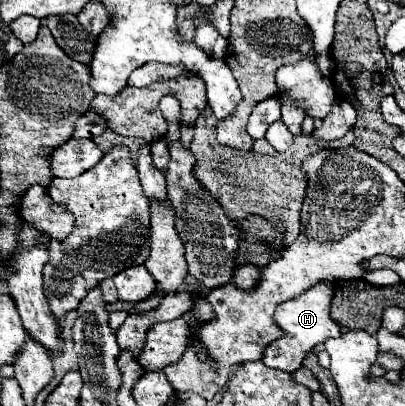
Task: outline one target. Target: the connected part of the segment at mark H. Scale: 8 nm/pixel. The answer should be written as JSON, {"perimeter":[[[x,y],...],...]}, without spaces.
{"perimeter":[[[319,282],[313,288],[309,288],[305,294],[301,294],[299,298],[279,304],[275,310],[275,322],[279,324],[279,328],[285,330],[285,336],[277,338],[265,348],[263,362],[269,368],[295,372],[301,366],[305,354],[311,352],[319,342],[325,342],[327,338],[341,334],[341,326],[331,318],[331,284]]]}

